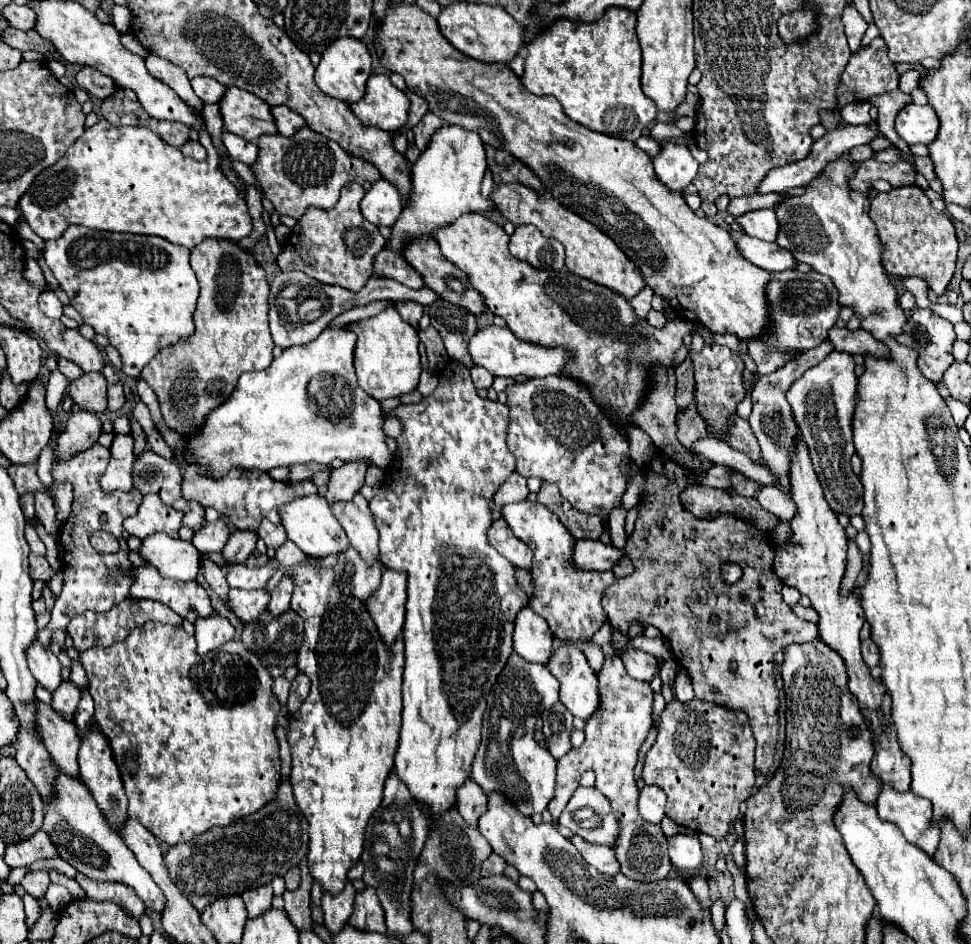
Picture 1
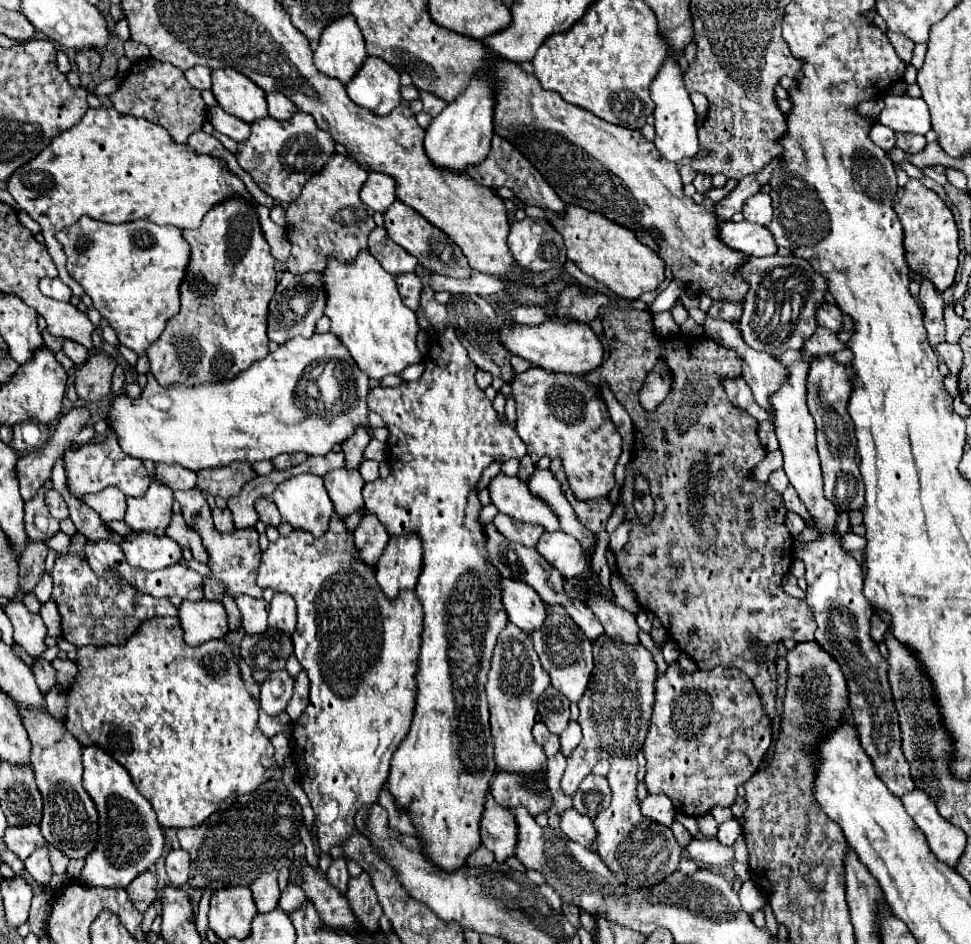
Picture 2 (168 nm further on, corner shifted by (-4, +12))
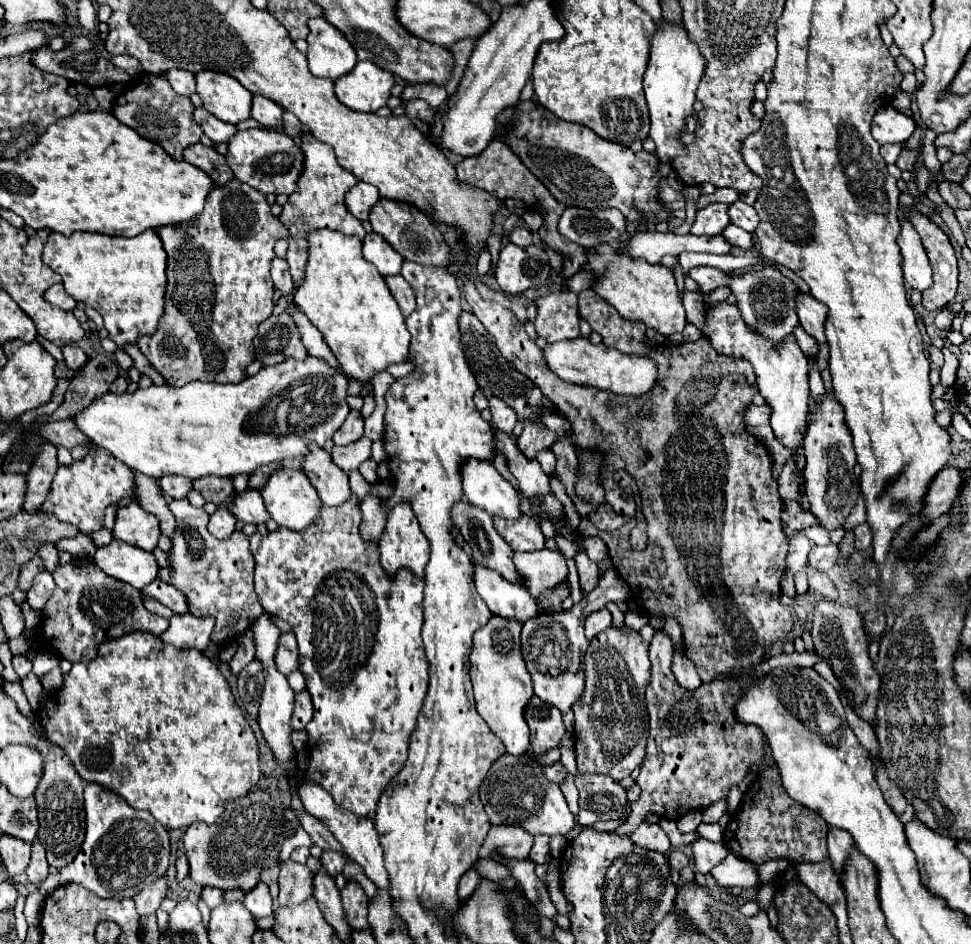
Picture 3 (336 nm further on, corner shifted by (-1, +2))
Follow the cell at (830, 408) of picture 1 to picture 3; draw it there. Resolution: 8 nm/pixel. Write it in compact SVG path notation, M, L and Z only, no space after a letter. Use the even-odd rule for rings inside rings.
M825 393L823 401L815 405L815 413L811 417L807 435L803 439L803 449L807 457L803 477L807 487L807 499L811 503L809 511L817 517L823 529L827 531L839 529L843 527L845 519L855 507L855 501L859 495L859 481L853 473L857 459L855 459L851 433L843 421L843 407L831 393Z

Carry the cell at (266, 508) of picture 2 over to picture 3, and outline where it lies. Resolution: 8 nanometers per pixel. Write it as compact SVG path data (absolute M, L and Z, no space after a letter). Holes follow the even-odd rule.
M245 489L243 493L235 493L229 511L243 523L259 525L259 523L267 523L269 519L269 513L263 505L263 497L257 489Z

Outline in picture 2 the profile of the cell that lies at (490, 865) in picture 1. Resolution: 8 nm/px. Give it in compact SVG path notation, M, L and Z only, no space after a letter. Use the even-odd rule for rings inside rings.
M478 847L470 857L468 857L468 865L490 865L494 861L494 855L490 851L486 851L486 847Z

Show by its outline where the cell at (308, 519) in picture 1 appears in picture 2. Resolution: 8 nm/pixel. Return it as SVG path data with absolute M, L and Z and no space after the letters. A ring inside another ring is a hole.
M310 473L296 475L294 479L280 483L278 489L272 493L272 499L284 521L288 521L294 529L310 531L314 537L322 537L326 533L326 525L330 523L330 519L334 515L334 505L330 503L330 497L326 495L322 477L316 477Z

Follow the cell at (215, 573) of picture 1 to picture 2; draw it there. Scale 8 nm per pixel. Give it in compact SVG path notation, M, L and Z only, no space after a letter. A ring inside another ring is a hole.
M174 515L172 517L172 523L168 525L166 535L172 537L182 547L188 547L192 551L192 555L194 555L196 561L200 561L200 563L208 563L210 561L210 557L206 555L206 547L202 547L202 537L198 535L198 531L190 529L186 525L186 521L182 519L182 515Z

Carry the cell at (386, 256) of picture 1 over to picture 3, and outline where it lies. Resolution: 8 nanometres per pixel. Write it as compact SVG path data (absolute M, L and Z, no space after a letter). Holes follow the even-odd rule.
M367 233L363 239L363 257L377 267L377 271L387 277L387 275L397 275L403 265L403 257L383 241L377 233Z

